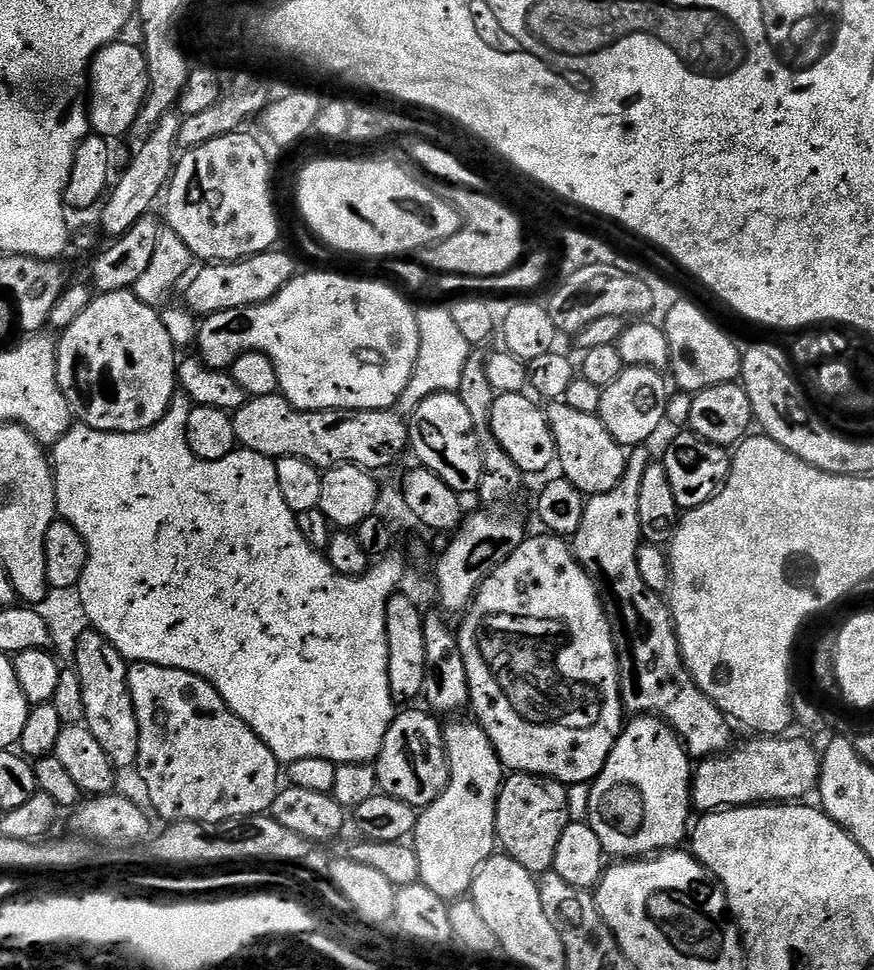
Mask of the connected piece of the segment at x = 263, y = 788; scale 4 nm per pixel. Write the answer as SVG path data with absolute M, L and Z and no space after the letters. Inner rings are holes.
M140 664L129 671L128 689L132 691L140 731L138 769L153 813L156 811L164 822L189 820L199 824L220 824L224 820L259 816L271 809L281 783L280 776L282 780L282 765L250 725L226 706L212 681L181 668Z

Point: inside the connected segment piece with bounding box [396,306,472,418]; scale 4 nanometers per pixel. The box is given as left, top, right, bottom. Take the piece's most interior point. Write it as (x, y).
(443, 351)

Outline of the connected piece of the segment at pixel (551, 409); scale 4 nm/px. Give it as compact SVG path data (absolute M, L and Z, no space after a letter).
M553 401L547 405L548 425L551 426L551 434L555 440L557 463L561 467L563 477L570 481L585 496L598 493L608 493L621 481L627 464L627 451L610 436L605 424L601 422L599 415L581 414L570 406L563 404L563 401Z

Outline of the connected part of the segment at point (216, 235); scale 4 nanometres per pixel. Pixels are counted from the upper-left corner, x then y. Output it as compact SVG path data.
M248 130L231 132L214 138L197 148L187 149L179 157L171 181L166 189L168 200L167 227L196 255L200 262L235 262L269 251L280 236L280 224L276 221L274 199L269 196L267 181L274 174L268 165L264 148L248 133Z

